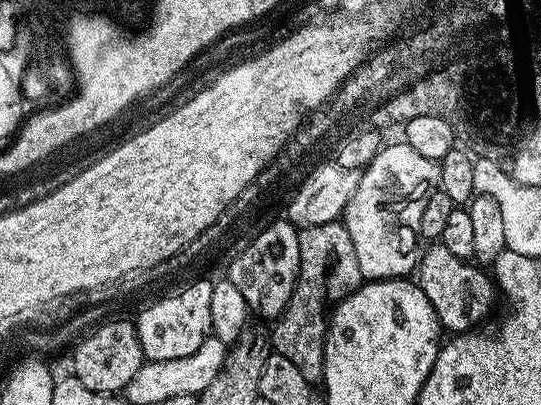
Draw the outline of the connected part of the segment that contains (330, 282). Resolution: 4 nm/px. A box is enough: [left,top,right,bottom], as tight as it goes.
[269,219,364,382]

